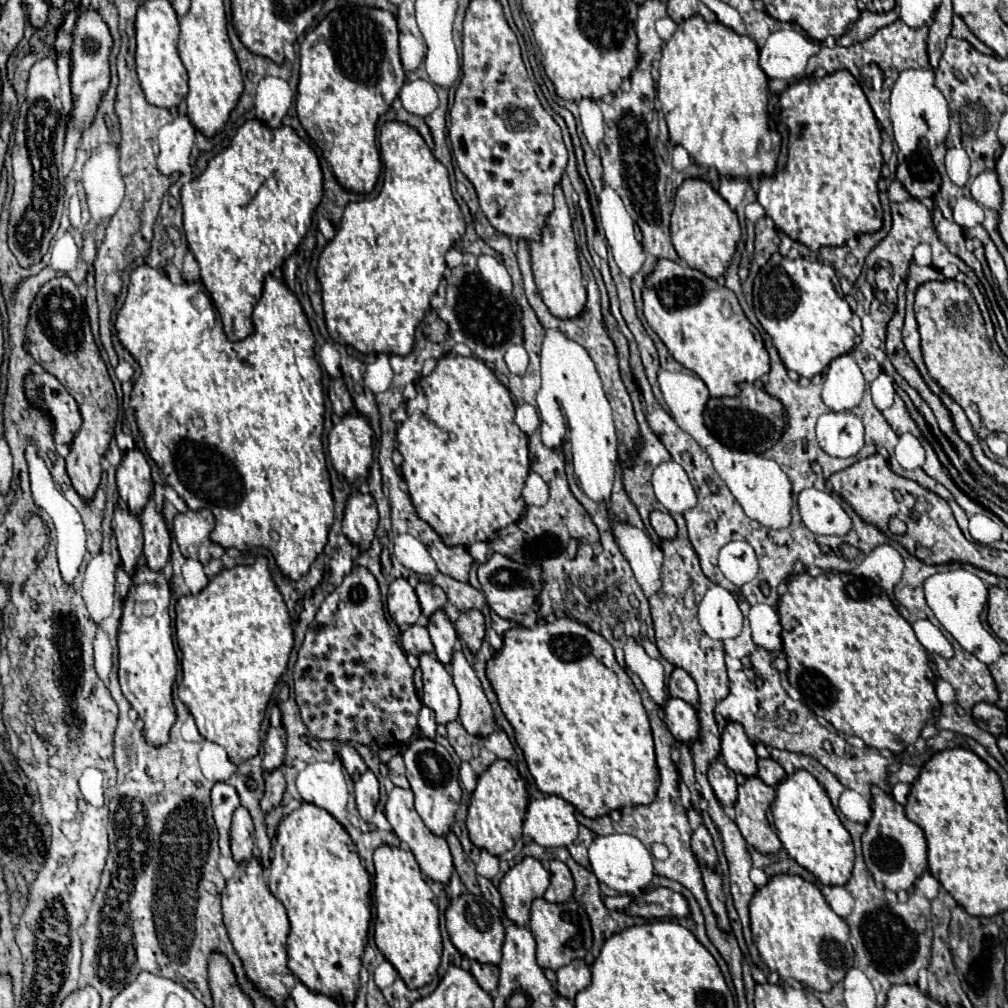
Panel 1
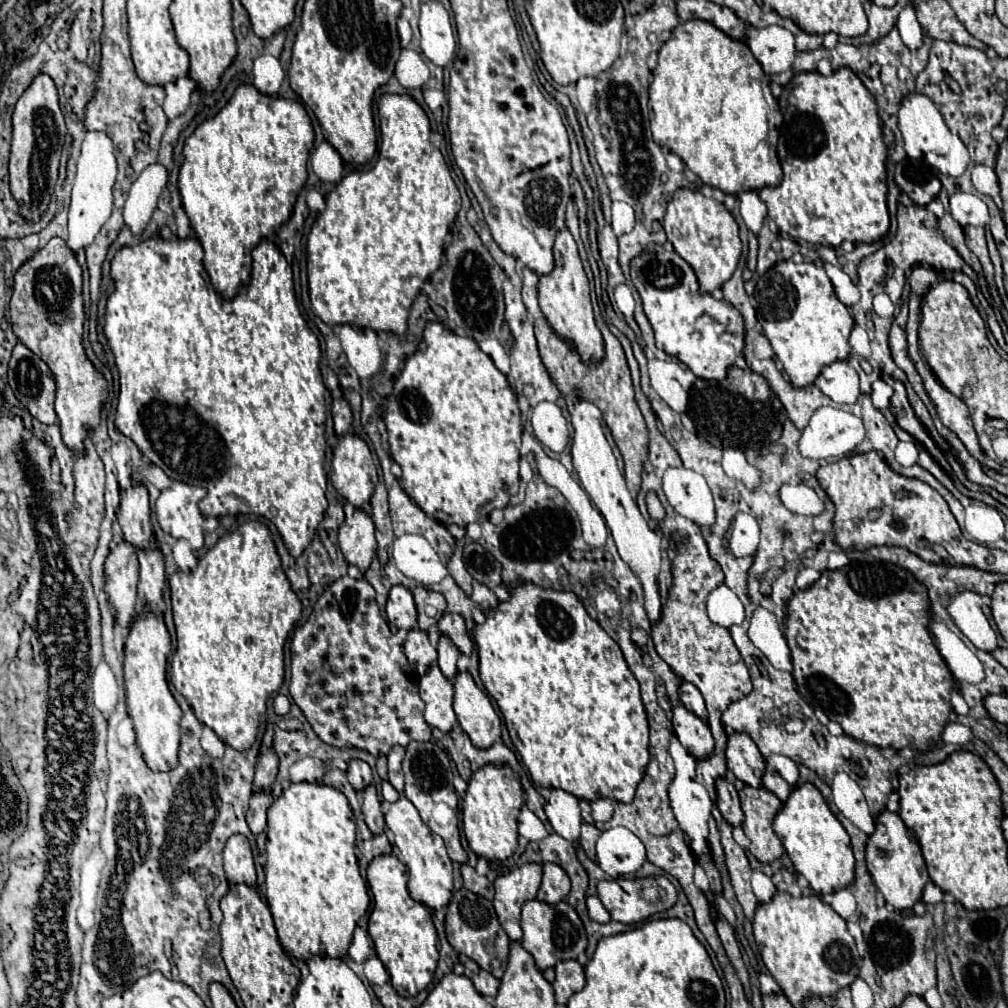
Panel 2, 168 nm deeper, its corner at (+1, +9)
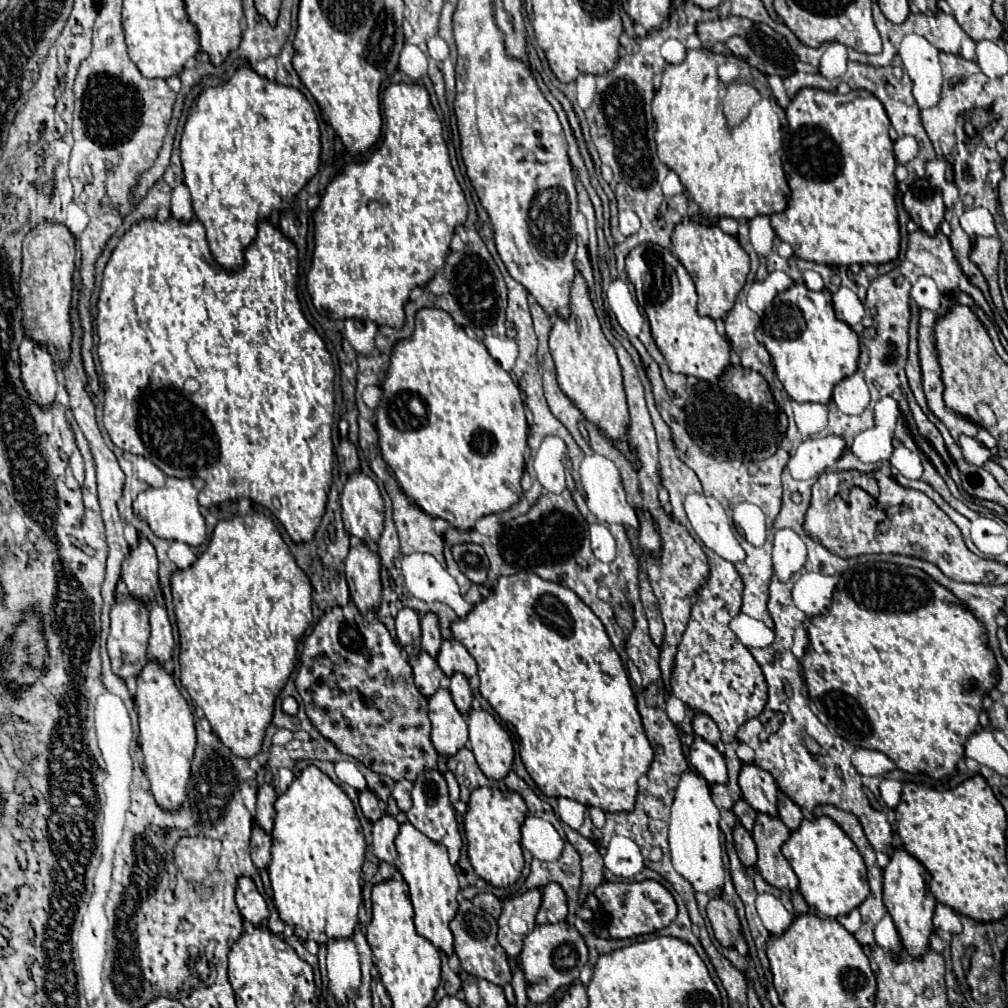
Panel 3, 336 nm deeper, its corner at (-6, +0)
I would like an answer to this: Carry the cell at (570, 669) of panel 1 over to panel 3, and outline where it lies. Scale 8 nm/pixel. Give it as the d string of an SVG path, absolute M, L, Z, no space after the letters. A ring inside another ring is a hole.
M518 572L512 576L500 576L496 586L492 588L490 596L476 602L464 618L458 618L456 622L452 622L450 630L452 630L454 640L460 642L462 646L466 646L466 650L476 658L478 678L480 678L480 694L482 694L482 698L486 698L490 702L490 706L496 710L496 714L500 716L500 720L504 724L514 726L518 740L520 740L522 762L524 762L528 774L532 776L532 780L536 782L536 786L542 790L542 794L554 796L554 798L564 796L564 798L576 800L588 808L596 806L596 808L602 808L606 812L632 812L634 802L636 802L636 794L638 794L638 778L644 776L646 770L650 768L652 748L650 748L648 738L644 734L642 718L636 710L636 696L632 692L624 664L622 664L618 652L612 648L612 642L610 642L602 622L598 620L598 616L570 588L556 584L556 582L550 582L550 580L542 580L536 574Z

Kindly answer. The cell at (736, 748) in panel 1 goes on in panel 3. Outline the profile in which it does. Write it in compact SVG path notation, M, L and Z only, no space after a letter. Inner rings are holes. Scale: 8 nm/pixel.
M744 764L738 782L740 782L740 788L742 788L744 800L756 812L764 812L768 816L778 816L778 812L776 812L778 786L766 770L762 770L758 766Z

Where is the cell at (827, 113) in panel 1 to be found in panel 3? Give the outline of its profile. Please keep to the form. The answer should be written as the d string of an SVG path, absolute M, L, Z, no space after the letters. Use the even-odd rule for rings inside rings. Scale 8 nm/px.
M804 88L786 108L792 138L784 150L784 172L790 186L790 202L782 214L772 214L770 222L776 236L790 244L794 256L826 266L886 264L898 256L900 230L896 216L896 158L888 136L890 120L876 96L868 90L850 94Z

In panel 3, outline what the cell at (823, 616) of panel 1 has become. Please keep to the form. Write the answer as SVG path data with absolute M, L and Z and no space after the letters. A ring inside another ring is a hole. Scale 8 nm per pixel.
M870 562L866 564L866 570L846 570L840 576L840 600L838 602L834 600L826 614L814 616L810 620L808 638L810 638L810 646L806 650L806 656L802 658L802 668L806 672L806 686L810 692L810 700L816 706L816 712L820 716L828 716L820 720L828 728L836 730L836 734L848 740L852 746L884 752L904 772L926 774L936 780L950 780L950 776L956 770L956 764L964 758L964 744L968 736L972 736L980 726L978 716L984 710L982 702L990 694L990 690L996 688L998 684L998 664L988 646L984 624L968 608L964 608L962 602L950 590L946 590L936 580L932 580L924 570L898 566L892 562Z

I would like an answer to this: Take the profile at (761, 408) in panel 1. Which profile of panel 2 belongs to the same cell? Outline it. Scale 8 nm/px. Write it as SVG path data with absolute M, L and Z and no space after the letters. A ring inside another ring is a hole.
M737 365L729 369L725 381L695 381L689 397L687 415L693 421L697 433L707 437L709 443L715 445L717 437L723 447L733 447L741 451L763 449L771 441L779 439L783 423L787 419L781 401L771 391L767 381L761 375Z

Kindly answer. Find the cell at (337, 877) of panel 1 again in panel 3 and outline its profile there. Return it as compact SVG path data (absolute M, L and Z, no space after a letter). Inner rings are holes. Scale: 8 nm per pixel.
M310 764L294 778L288 790L278 796L274 808L276 818L272 830L272 862L268 866L268 874L280 918L296 928L296 936L300 940L314 940L322 944L330 938L352 936L354 926L358 924L358 910L362 906L360 872L366 852L364 834L352 800L320 768Z

